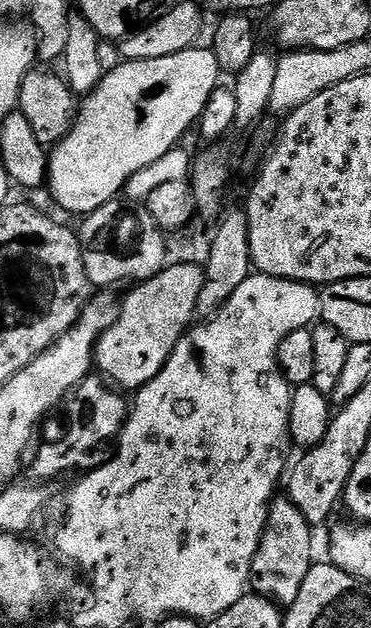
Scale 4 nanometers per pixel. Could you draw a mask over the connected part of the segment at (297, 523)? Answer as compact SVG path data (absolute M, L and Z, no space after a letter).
M284 495L273 498L268 508L267 524L260 539L258 553L251 562L251 590L277 606L295 606L301 585L314 566L312 535L312 528L291 499Z

